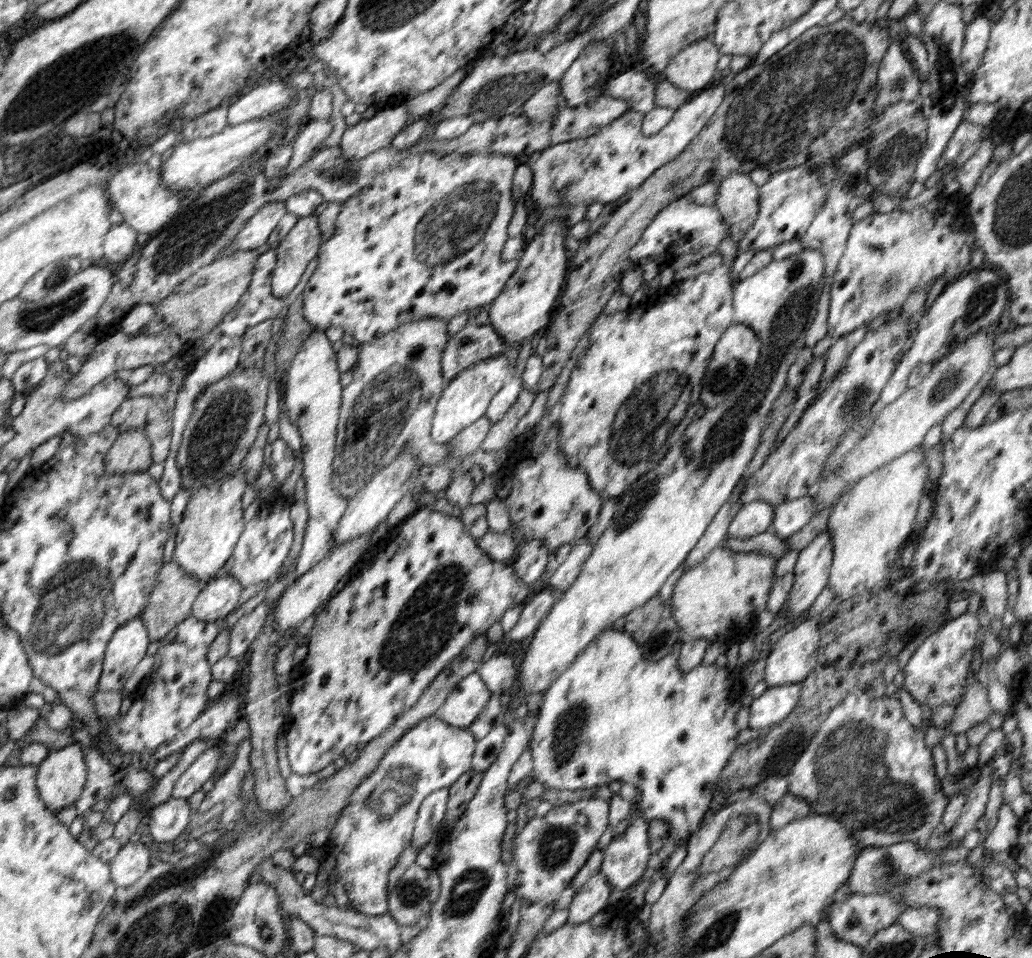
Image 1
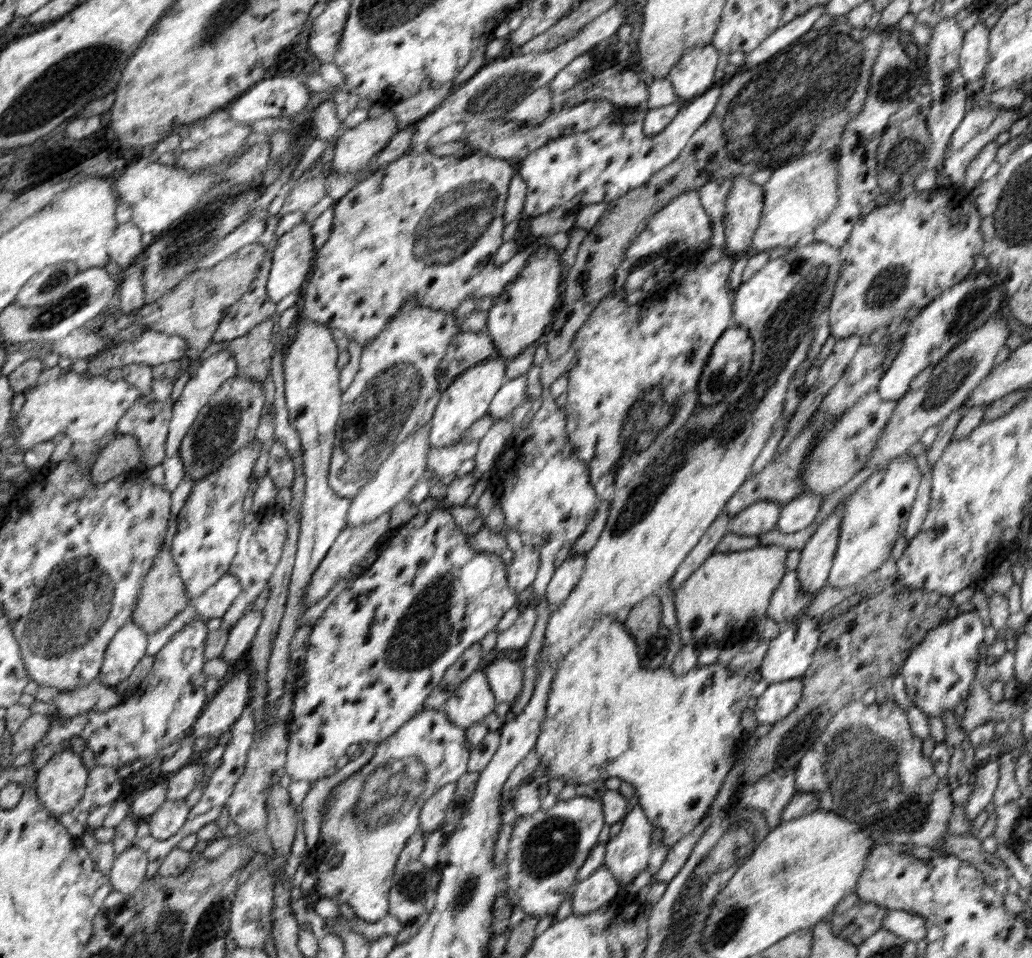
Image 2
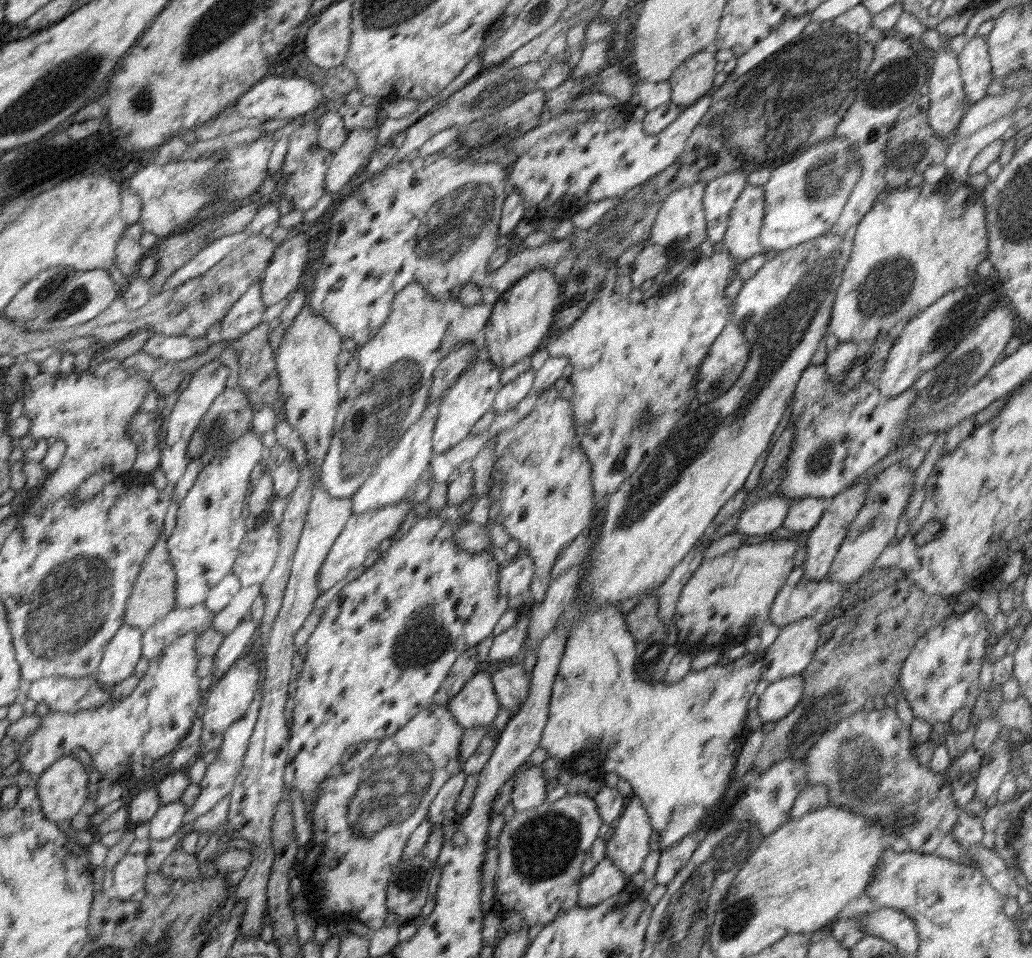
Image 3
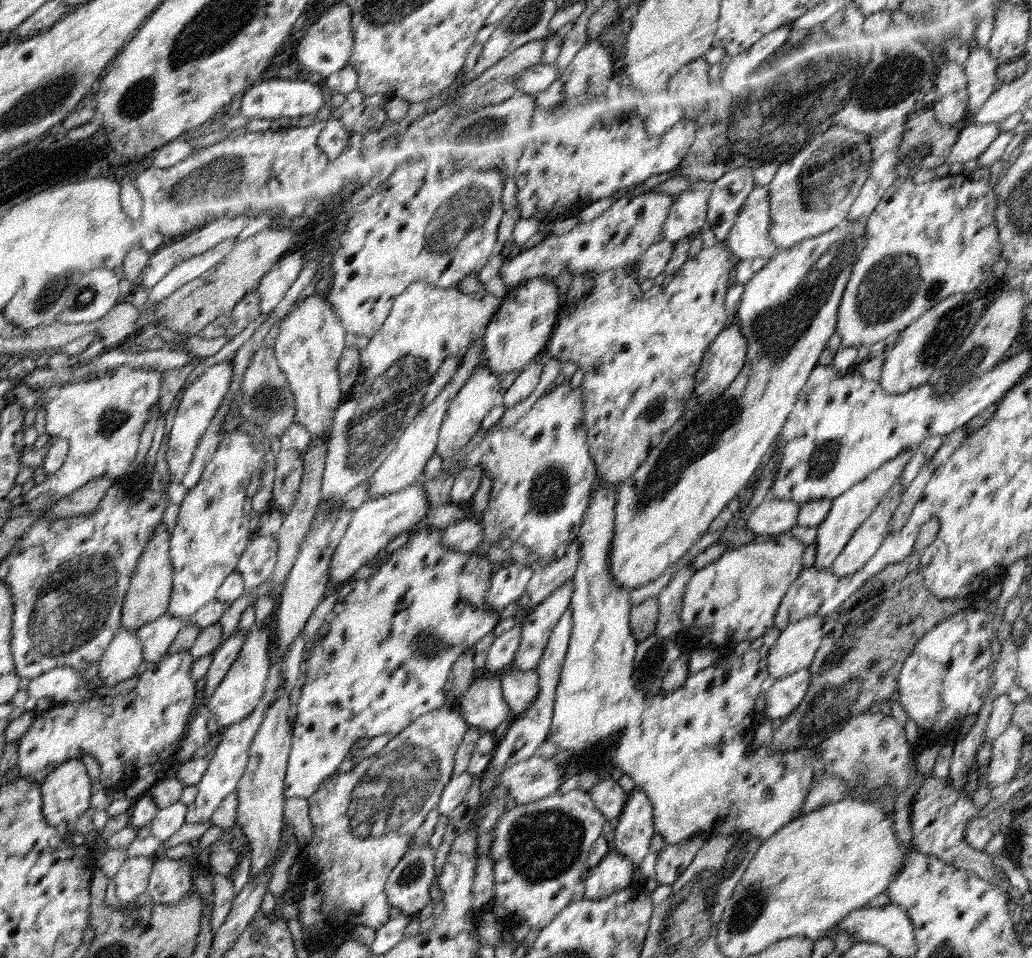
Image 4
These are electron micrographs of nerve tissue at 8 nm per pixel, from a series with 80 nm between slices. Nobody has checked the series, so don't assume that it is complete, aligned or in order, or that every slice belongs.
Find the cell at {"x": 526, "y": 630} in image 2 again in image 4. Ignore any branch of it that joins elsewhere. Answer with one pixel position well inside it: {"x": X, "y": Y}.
{"x": 503, "y": 652}

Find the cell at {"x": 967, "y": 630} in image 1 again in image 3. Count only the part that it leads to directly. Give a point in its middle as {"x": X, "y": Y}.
{"x": 941, "y": 676}

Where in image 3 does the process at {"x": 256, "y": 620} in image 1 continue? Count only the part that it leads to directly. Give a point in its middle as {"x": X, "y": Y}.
{"x": 233, "y": 648}

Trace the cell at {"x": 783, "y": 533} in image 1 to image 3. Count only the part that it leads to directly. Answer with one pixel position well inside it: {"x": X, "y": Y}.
{"x": 804, "y": 514}

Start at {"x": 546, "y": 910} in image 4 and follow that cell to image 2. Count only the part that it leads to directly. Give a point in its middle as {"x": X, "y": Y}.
{"x": 546, "y": 850}

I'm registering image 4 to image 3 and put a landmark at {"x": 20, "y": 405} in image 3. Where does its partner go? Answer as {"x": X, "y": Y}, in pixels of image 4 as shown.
{"x": 24, "y": 404}

